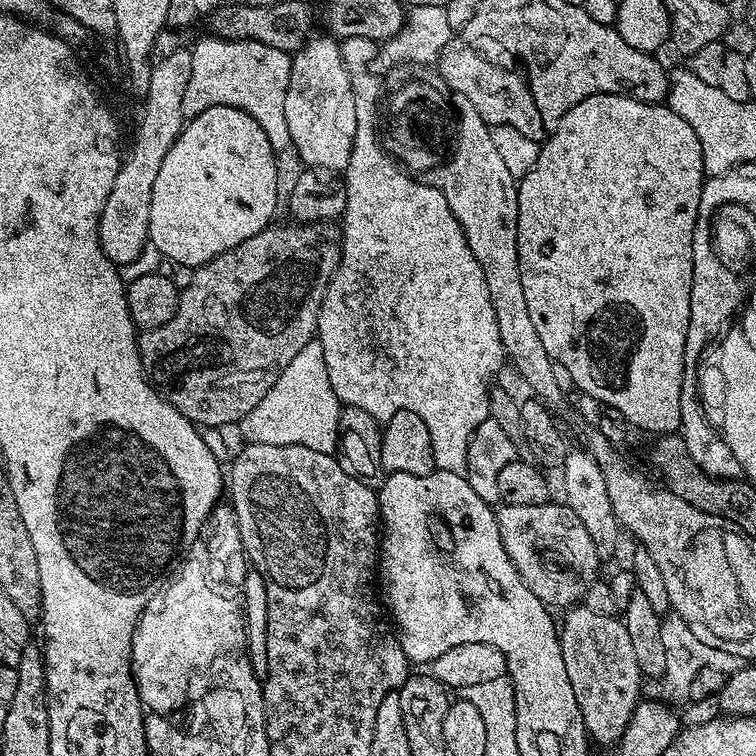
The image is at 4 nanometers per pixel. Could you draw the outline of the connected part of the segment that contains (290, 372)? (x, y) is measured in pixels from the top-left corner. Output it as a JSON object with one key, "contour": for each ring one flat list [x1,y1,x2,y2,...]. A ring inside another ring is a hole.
{"contour":[[313,338,309,344,302,346,298,354,285,366,277,376,274,386,264,395,262,402,250,410,238,425,238,431,249,444,269,444,270,446,308,446,310,450,318,450,329,454,335,453,340,439,340,414,342,405,334,394,334,386,330,386,330,374,326,370,326,358,319,339]]}

